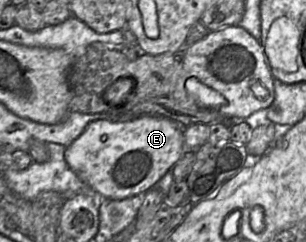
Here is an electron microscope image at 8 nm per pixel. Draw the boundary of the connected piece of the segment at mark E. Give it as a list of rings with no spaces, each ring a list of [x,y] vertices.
[[[145,115],[127,122],[97,120],[91,122],[83,133],[66,147],[64,159],[92,193],[104,199],[121,200],[145,194],[172,169],[188,150],[184,144],[184,129],[178,122],[162,116]]]

